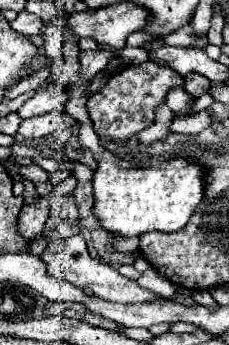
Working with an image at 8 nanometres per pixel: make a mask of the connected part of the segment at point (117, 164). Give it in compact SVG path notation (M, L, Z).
M65 32L63 58L65 60L59 80L63 80L63 84L69 88L67 114L79 122L79 142L87 146L97 158L97 170L93 178L93 198L95 198L93 212L99 218L101 228L107 232L115 232L119 236L137 236L151 230L163 230L163 232L181 230L191 218L191 212L203 200L207 168L187 158L169 158L151 166L137 166L135 162L123 160L111 154L107 148L103 148L99 144L99 136L95 134L85 108L91 80L83 80L79 62L79 44L73 32Z

